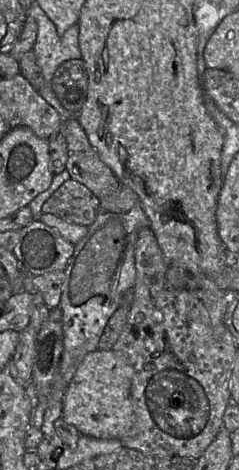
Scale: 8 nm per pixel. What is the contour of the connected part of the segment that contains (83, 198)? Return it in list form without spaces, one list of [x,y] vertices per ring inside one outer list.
[[[69,178],[45,201],[41,210],[88,227],[96,218],[99,201],[86,186]]]

